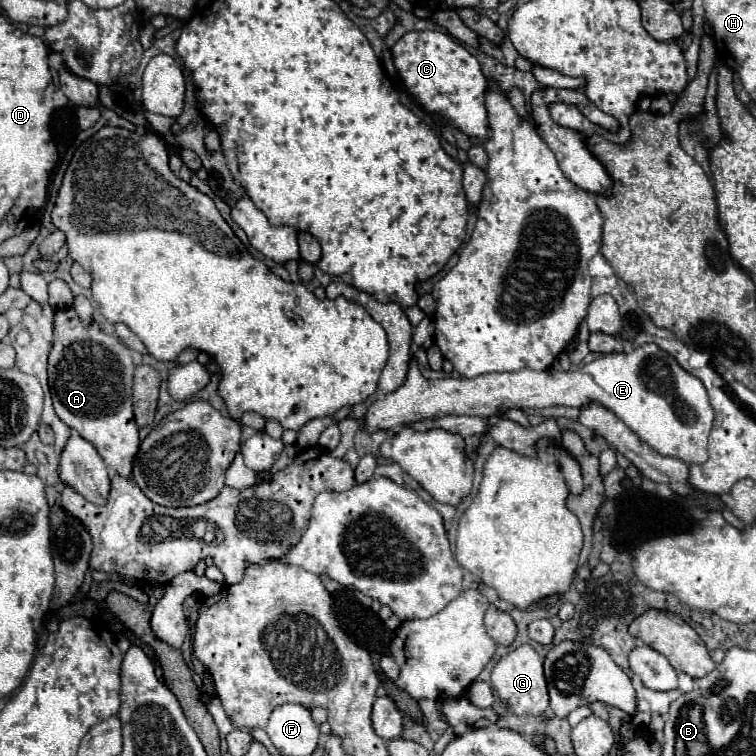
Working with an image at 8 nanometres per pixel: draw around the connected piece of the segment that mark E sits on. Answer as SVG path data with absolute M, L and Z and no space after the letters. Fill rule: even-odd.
M645 343L631 353L601 355L573 371L521 369L515 373L487 373L473 379L447 377L431 381L425 379L419 373L417 363L411 361L407 381L397 391L373 401L367 407L361 419L361 429L367 433L393 431L407 423L445 415L491 417L497 411L511 407L541 409L565 405L583 409L591 403L599 403L613 411L659 455L675 457L689 465L707 461L707 437L713 425L713 409L705 385L655 343Z

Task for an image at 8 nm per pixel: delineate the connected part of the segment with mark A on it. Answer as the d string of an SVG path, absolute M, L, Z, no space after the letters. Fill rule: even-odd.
M61 309L55 315L57 315L57 325L53 329L53 349L49 353L49 387L51 387L53 407L63 423L67 423L81 437L93 443L93 447L103 457L107 467L117 471L121 477L129 479L133 471L133 459L141 443L139 429L133 419L133 401L131 401L131 385L135 369L131 351L117 337L103 333L97 323L85 327L73 309Z

